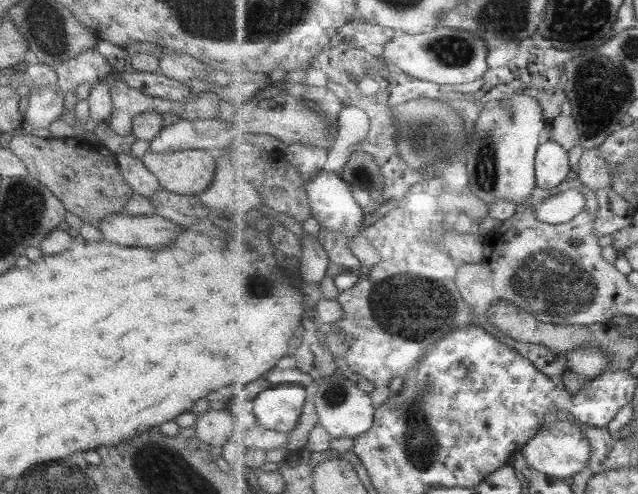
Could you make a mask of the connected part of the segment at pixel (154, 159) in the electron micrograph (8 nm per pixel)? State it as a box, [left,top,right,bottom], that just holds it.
[140,150,217,195]

